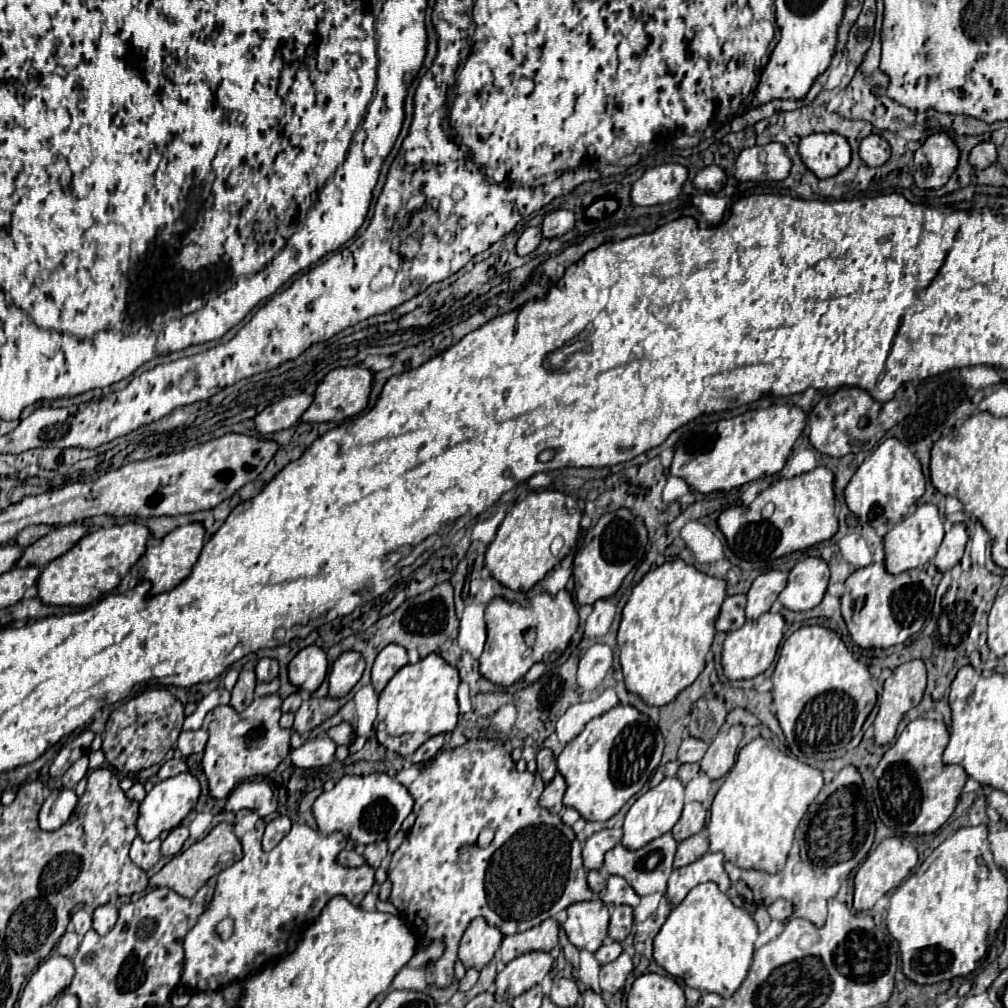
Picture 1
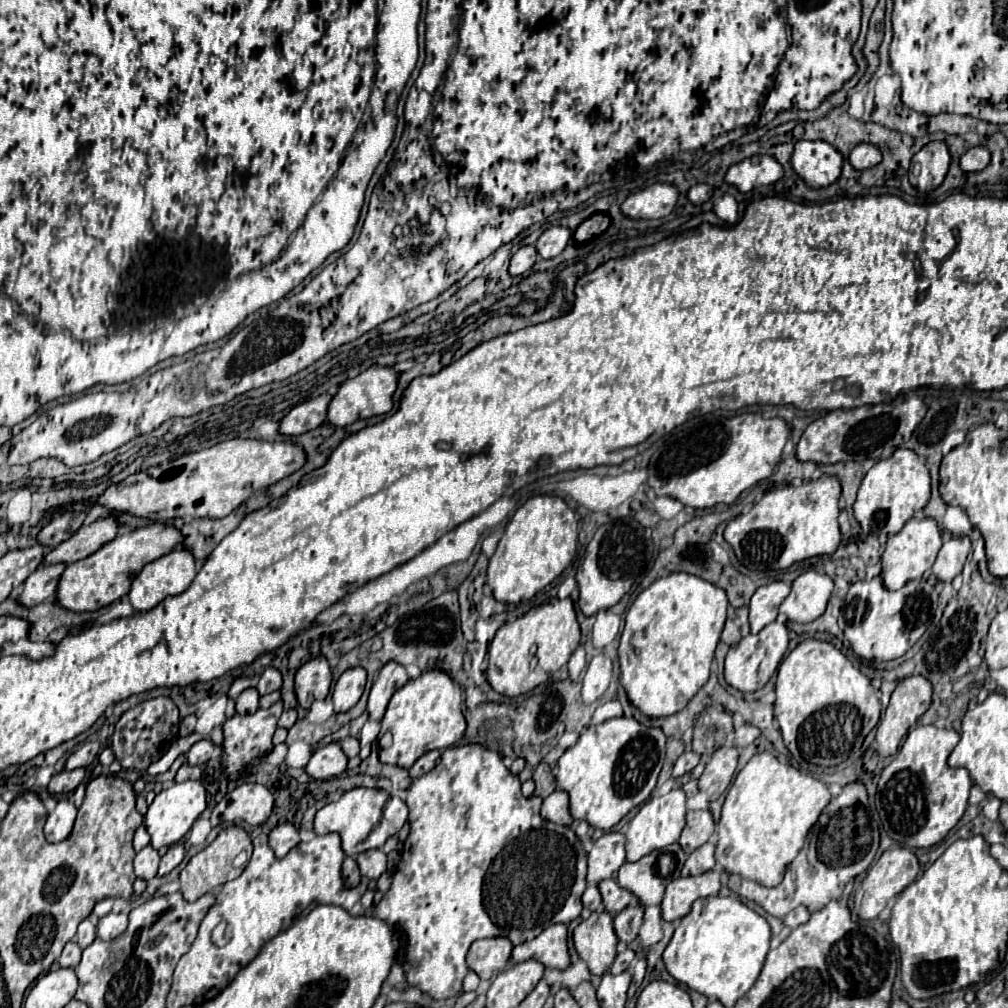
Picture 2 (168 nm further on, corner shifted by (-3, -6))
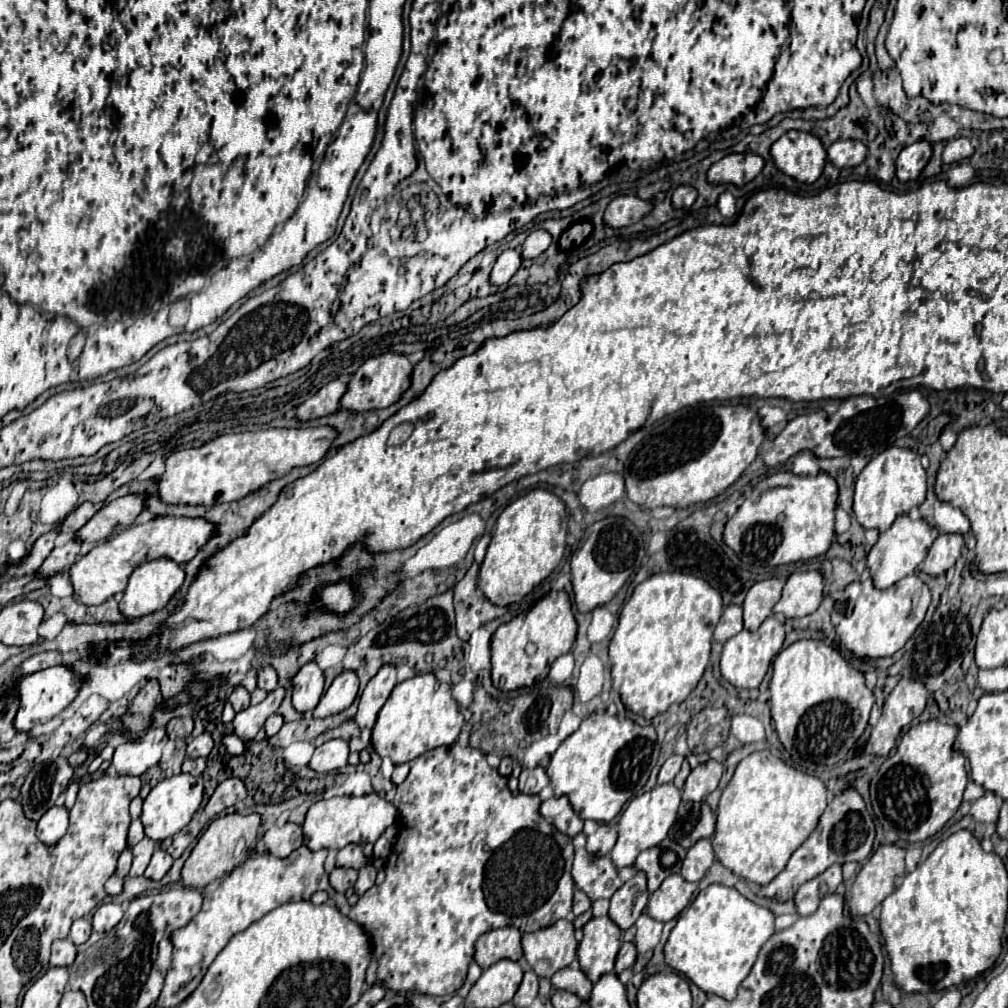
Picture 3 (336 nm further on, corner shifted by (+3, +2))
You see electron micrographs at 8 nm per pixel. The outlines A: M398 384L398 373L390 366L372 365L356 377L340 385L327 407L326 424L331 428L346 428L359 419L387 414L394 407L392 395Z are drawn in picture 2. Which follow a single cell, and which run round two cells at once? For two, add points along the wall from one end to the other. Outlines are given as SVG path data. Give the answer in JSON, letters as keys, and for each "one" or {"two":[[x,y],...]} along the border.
{"A":"one"}

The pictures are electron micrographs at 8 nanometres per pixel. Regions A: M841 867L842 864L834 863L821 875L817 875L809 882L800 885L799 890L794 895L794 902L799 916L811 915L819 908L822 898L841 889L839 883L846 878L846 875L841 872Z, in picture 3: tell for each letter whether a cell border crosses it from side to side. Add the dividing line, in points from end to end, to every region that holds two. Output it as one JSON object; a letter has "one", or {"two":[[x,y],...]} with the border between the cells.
{"A":"one"}

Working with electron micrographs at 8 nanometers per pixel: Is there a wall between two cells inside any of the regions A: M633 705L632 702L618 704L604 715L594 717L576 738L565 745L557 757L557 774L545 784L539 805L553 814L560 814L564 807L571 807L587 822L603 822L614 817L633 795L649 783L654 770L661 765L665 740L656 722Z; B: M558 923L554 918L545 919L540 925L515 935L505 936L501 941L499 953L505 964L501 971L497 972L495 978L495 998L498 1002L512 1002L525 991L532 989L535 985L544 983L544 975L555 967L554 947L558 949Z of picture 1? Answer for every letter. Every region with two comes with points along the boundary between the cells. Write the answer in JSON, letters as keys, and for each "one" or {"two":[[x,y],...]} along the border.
{"A":{"two":[[557,773],[566,783],[562,797],[562,804],[564,806]]},"B":{"two":[[553,953],[550,951],[532,950],[519,954],[505,964]]}}

